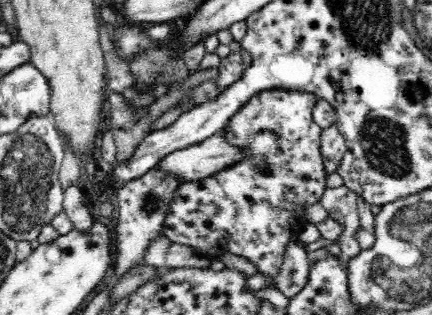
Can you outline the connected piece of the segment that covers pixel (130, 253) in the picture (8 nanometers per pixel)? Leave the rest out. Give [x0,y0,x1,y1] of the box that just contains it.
[111,169,183,282]

